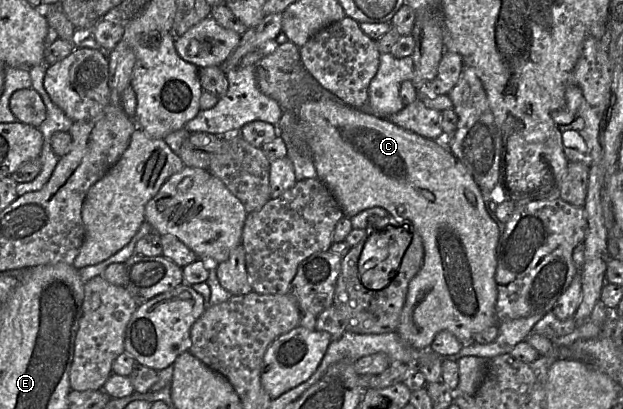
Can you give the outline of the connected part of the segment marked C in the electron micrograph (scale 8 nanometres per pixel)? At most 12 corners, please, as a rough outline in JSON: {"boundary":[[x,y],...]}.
{"boundary":[[290,41],[259,89],[308,125],[345,216],[421,236],[396,333],[498,325],[500,232],[448,148],[318,85]]}

